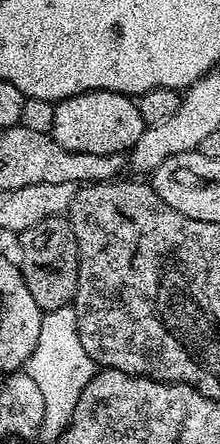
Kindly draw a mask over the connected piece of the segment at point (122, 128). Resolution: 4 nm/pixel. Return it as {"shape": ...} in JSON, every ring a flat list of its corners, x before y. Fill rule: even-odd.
{"shape":[[88,90,73,94,60,99,53,108,52,136,71,152,87,152,95,156,124,155,133,149,145,128,136,101,118,90]]}

